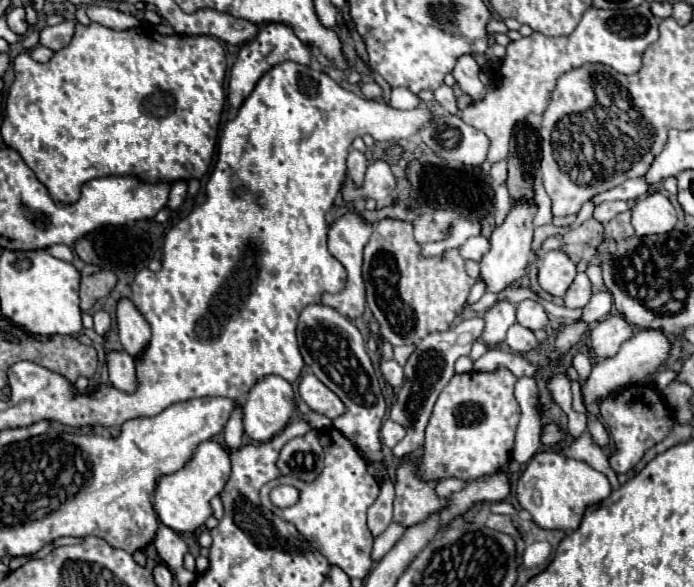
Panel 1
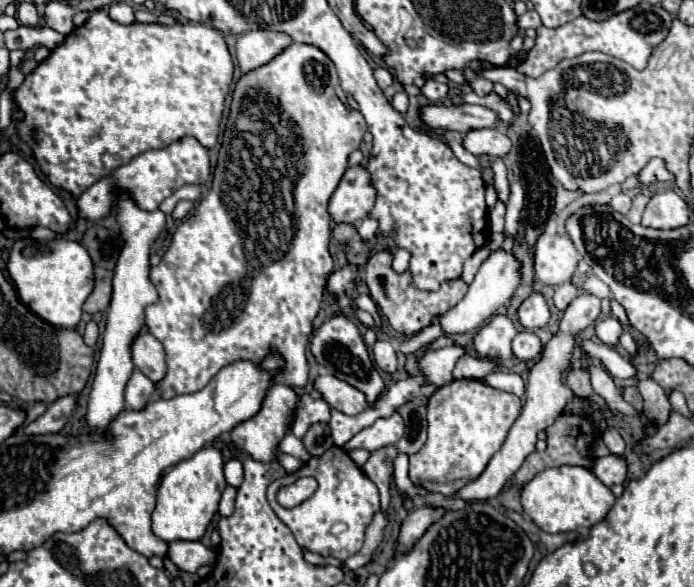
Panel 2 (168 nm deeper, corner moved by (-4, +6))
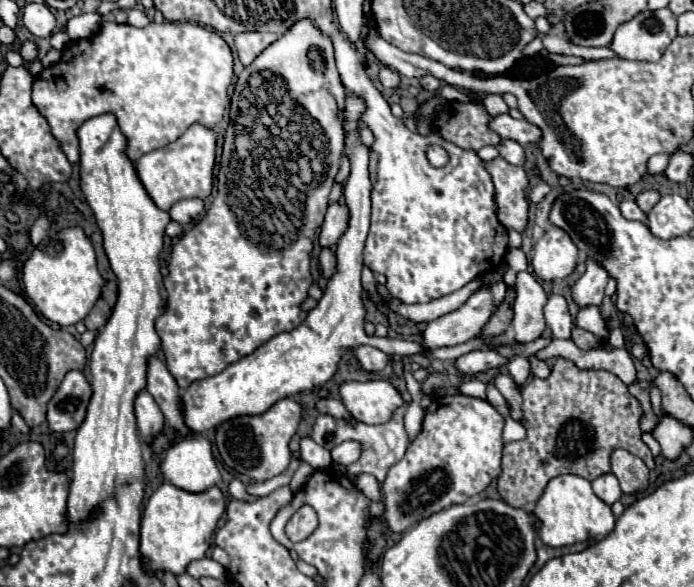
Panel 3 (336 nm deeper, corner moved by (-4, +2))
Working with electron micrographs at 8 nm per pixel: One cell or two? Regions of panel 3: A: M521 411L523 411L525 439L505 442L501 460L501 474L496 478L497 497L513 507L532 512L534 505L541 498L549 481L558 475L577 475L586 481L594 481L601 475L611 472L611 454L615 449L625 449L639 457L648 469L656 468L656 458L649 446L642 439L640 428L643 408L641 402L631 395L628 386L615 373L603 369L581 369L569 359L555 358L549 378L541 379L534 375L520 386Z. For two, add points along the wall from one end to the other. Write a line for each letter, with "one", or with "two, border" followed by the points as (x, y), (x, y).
A: one

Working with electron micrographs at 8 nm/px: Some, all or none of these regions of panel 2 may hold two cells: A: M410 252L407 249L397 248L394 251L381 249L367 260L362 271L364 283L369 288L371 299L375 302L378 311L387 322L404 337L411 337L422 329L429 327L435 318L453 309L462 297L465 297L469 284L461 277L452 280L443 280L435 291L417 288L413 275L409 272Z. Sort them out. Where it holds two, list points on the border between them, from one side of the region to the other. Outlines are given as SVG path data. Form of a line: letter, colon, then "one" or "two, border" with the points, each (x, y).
A: two, border (393, 251), (391, 266), (397, 272), (407, 268)

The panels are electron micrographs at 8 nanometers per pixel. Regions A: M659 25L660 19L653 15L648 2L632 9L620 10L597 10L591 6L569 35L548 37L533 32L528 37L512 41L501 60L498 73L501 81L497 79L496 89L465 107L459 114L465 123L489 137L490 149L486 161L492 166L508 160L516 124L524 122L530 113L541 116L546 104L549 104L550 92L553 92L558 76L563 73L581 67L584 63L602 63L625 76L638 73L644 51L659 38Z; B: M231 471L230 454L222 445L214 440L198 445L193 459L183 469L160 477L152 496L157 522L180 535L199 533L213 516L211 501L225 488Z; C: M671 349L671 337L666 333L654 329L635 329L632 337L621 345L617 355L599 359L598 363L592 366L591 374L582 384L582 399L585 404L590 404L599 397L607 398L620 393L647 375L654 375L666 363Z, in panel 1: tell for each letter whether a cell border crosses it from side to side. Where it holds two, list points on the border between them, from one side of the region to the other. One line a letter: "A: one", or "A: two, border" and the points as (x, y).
A: one
B: one
C: one

